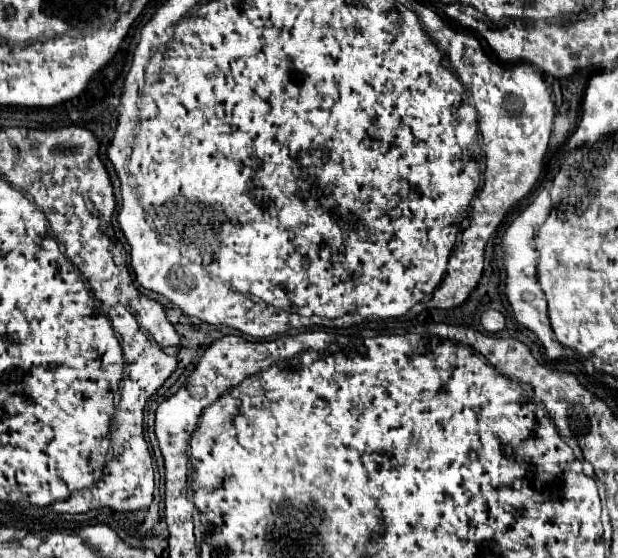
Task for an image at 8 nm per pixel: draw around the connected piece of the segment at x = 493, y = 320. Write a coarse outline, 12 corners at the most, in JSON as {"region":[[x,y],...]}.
{"region":[[483,311],[481,325],[487,333],[505,327],[505,317],[499,311]]}

